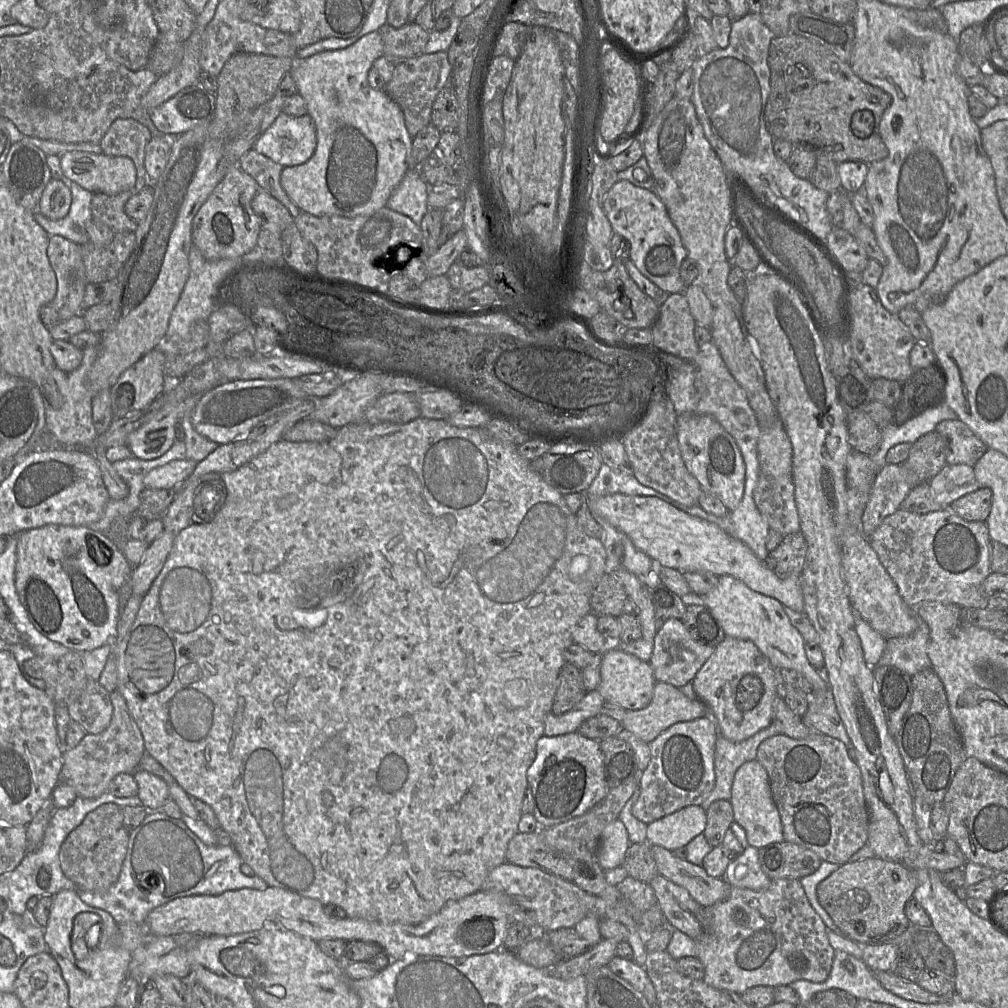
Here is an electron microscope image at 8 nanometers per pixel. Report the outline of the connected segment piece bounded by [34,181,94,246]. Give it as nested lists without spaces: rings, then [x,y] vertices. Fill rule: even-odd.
[[[71,181],[72,202],[69,213],[61,220],[51,220],[40,211],[34,211],[34,218],[49,236],[57,235],[80,246],[90,242],[87,224],[93,219],[91,202],[93,193]]]

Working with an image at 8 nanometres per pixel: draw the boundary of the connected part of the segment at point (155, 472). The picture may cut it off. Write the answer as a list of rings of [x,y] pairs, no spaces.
[[[174,460],[163,466],[152,469],[143,480],[146,488],[174,489],[193,473],[197,466],[193,460]]]

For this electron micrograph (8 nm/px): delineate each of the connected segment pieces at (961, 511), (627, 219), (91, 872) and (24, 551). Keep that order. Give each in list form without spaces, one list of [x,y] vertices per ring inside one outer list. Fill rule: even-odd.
[[[981,487],[954,501],[950,508],[967,521],[985,522],[992,508],[992,490]]]
[[[618,180],[605,194],[602,208],[613,232],[629,242],[629,259],[636,268],[668,294],[684,293],[686,286],[680,276],[680,267],[688,256],[687,250],[665,205],[655,192],[637,187],[627,180]]]
[[[113,803],[98,806],[63,841],[59,865],[63,874],[80,891],[104,893],[117,881],[126,856],[130,833],[123,825],[121,807]]]
[[[50,524],[18,535],[15,585],[19,600],[38,632],[72,651],[85,653],[115,643],[120,618],[120,590],[130,581],[132,570],[133,566],[112,539],[87,526]],[[94,553],[108,555],[109,562],[98,564]]]

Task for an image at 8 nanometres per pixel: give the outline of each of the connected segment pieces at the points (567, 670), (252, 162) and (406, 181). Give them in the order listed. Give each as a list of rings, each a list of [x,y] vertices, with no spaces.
[[[566,663],[559,674],[559,686],[551,713],[562,715],[568,712],[582,700],[586,693],[582,671],[574,665]]]
[[[254,148],[242,156],[239,166],[253,177],[259,186],[280,201],[294,218],[300,214],[300,209],[281,186],[281,172],[284,166],[260,154]]]
[[[408,169],[400,184],[391,194],[387,207],[403,214],[419,225],[430,209],[429,185],[421,178],[418,169]]]

